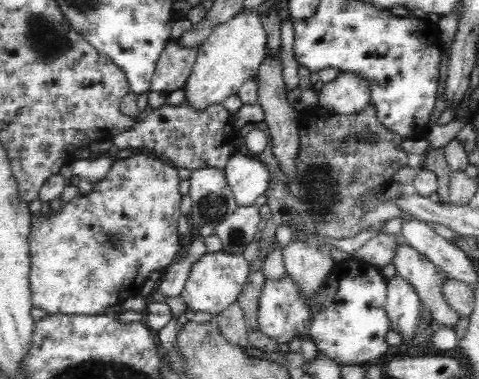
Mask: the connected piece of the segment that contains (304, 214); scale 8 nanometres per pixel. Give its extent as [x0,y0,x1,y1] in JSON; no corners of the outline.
[236,104,408,353]

